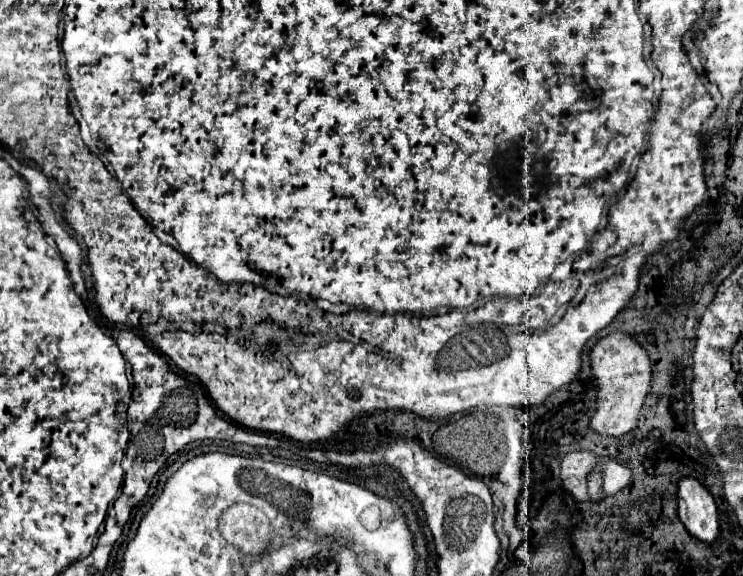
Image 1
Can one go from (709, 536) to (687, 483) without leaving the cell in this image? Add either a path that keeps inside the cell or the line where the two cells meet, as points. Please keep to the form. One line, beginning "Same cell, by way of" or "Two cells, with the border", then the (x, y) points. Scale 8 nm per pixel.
Same cell, by way of (701, 535)

